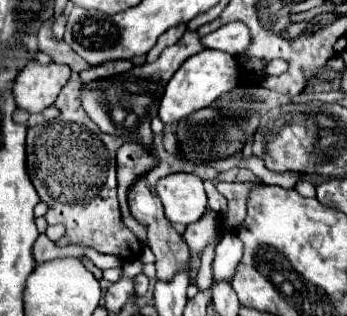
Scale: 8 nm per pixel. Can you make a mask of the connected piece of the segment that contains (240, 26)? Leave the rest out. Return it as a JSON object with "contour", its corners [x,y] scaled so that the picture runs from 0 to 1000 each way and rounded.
{"contour":[[[677,66],[591,111],[579,130],[602,155],[637,155],[666,174],[695,174],[706,168],[706,155],[718,155],[723,117],[718,117],[718,85],[706,73]]]}

